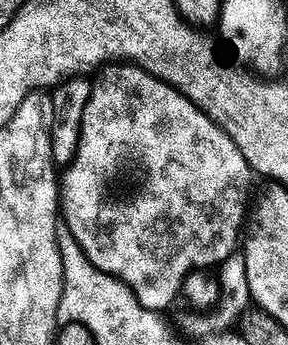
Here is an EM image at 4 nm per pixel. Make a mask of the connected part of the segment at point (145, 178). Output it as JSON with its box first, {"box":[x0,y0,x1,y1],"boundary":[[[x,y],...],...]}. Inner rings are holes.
{"box":[61,79,253,314],"boundary":[[[159,79],[157,94],[159,94],[159,88],[163,88],[165,85],[169,90],[169,108],[158,108],[151,103],[137,100],[137,92],[133,92],[133,101],[123,106],[120,114],[114,114],[113,111],[106,108],[93,110],[94,107],[91,106],[82,109],[83,133],[79,136],[79,172],[75,173],[73,178],[64,177],[61,182],[61,216],[66,227],[68,224],[72,234],[75,235],[72,236],[74,243],[82,248],[98,271],[107,272],[115,279],[122,280],[128,288],[134,291],[135,296],[146,308],[160,314],[166,313],[180,299],[187,278],[195,272],[194,268],[211,268],[214,264],[222,265],[224,262],[230,261],[227,259],[235,251],[235,255],[240,251],[241,237],[244,235],[245,225],[249,219],[249,205],[253,200],[253,195],[251,196],[252,166],[242,156],[242,152],[234,144],[233,138],[173,85]]]}

